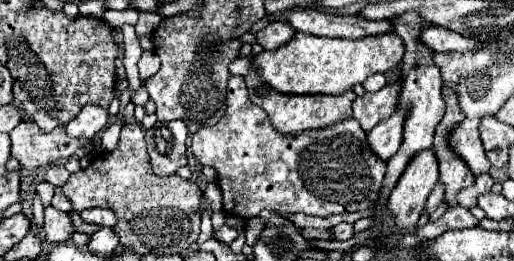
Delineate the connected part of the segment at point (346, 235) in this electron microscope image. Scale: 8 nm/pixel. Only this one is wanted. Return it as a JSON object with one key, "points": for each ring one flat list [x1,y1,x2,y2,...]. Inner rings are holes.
{"points":[[341,222,338,226,330,228,330,232,334,234,335,241,346,241,354,235,353,224]]}

